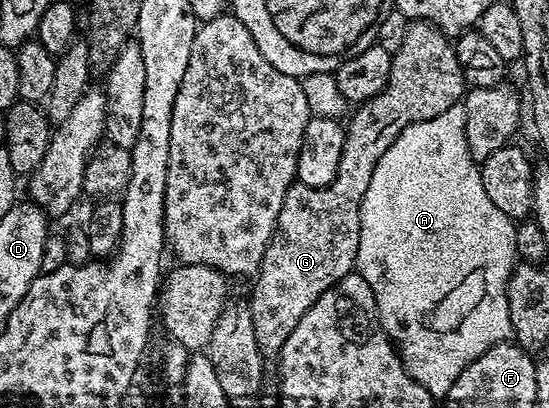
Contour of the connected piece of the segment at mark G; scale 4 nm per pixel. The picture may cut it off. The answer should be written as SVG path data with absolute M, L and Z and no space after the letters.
M409 20L406 26L406 38L402 38L402 46L398 46L398 50L392 53L390 78L386 82L386 86L374 98L370 98L366 103L359 105L353 111L356 113L353 114L352 121L347 121L342 162L338 164L338 174L334 183L325 188L315 188L314 186L306 186L297 182L290 186L290 190L286 190L286 198L282 202L282 210L278 214L276 230L272 233L272 241L268 243L268 249L262 258L262 266L255 277L254 283L256 285L252 288L252 300L250 299L252 317L254 318L254 338L258 338L258 350L265 358L279 357L286 338L290 338L290 330L294 330L294 326L298 326L298 322L302 322L302 314L306 314L306 310L310 310L310 306L314 306L314 302L318 302L318 298L322 298L322 294L326 294L326 290L330 290L330 286L334 286L342 278L346 278L346 274L350 274L356 268L356 255L358 254L358 242L360 241L360 211L362 210L362 202L364 201L366 190L370 186L370 178L374 178L374 166L378 166L382 154L386 154L386 150L390 150L390 146L396 141L398 134L402 134L402 130L406 130L406 126L416 124L419 120L438 118L438 114L446 114L446 110L450 110L463 101L466 83L463 68L458 62L458 54L455 53L455 48L455 43L441 28L436 28L425 20Z

